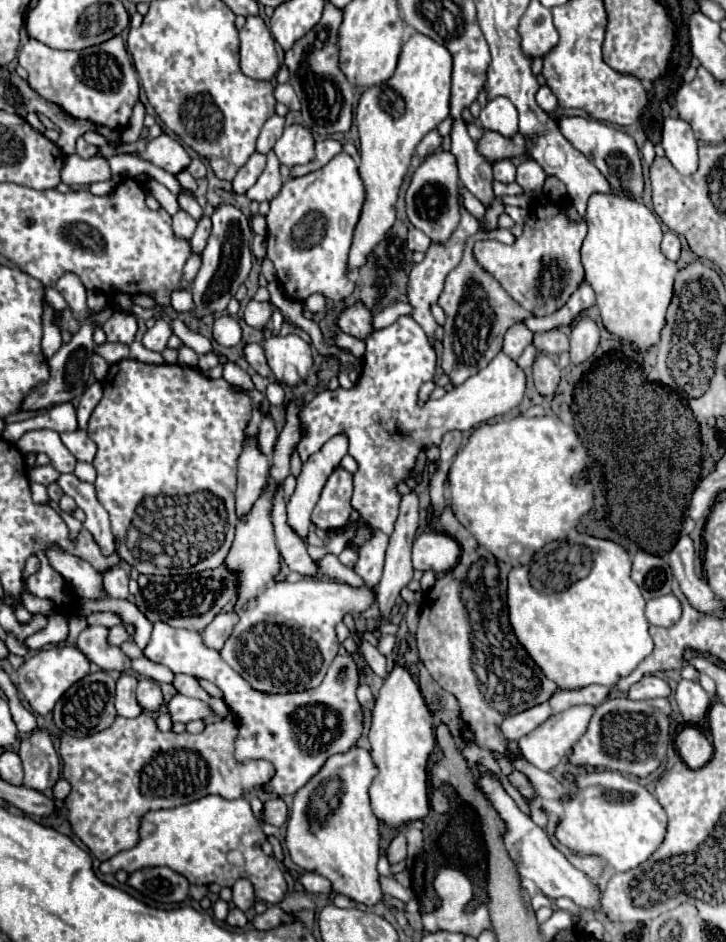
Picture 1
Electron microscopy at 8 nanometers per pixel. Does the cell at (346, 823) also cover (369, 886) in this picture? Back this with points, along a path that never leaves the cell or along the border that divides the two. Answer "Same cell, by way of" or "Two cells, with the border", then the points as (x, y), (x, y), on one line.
Same cell, by way of (361, 886)

